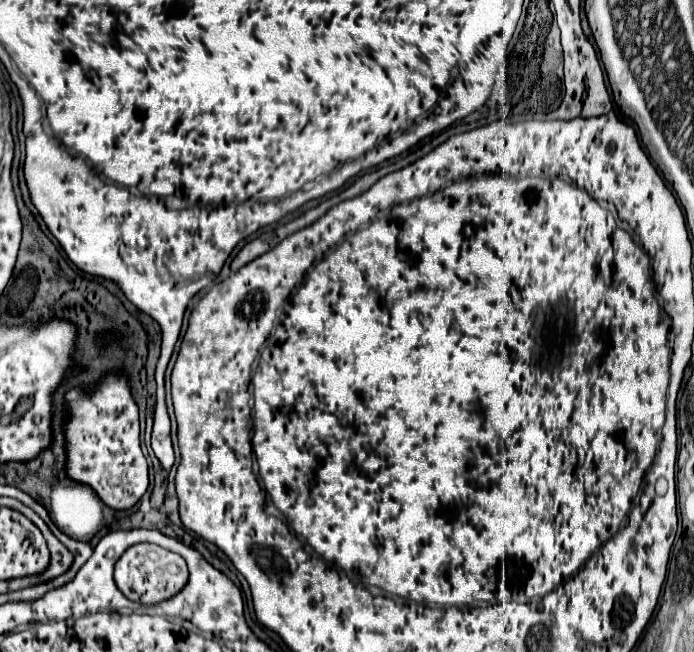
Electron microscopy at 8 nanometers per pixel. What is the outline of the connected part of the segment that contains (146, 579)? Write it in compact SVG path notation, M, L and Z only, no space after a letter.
M139 544L139 588L129 588L129 600L155 604L187 584L187 566L179 554L155 544Z

